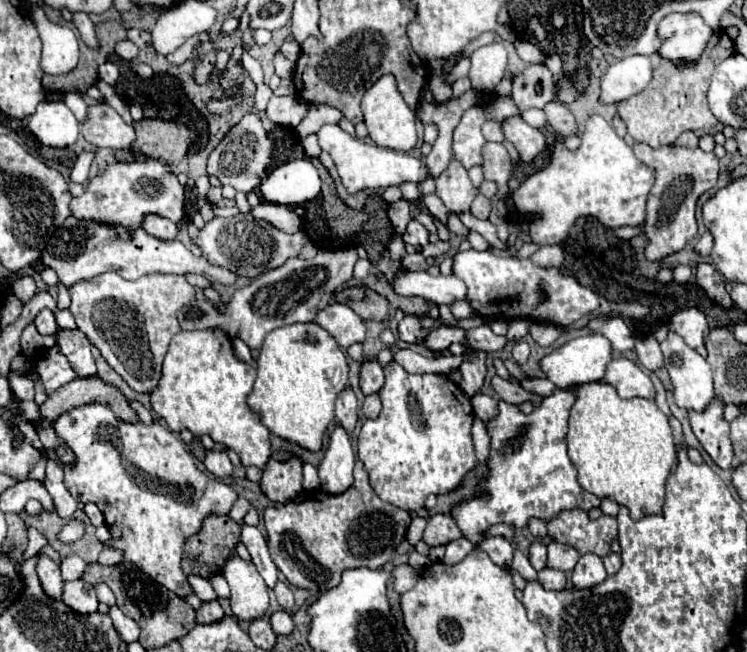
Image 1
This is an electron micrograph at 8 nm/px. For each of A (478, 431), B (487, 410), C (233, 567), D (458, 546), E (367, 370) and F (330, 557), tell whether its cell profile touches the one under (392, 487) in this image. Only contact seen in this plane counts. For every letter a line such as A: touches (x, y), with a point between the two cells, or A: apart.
A: touches (472, 439)
B: touches (471, 407)
C: apart
D: apart
E: touches (384, 380)
F: touches (379, 496)

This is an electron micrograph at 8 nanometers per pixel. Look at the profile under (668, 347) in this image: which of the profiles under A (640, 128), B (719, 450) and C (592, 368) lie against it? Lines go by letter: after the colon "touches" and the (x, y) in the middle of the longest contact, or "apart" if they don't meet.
A: apart
B: touches (704, 407)
C: apart

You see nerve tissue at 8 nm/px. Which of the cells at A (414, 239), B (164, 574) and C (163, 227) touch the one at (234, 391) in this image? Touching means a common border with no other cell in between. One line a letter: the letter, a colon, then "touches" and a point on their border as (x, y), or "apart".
A: apart
B: touches (172, 431)
C: apart

